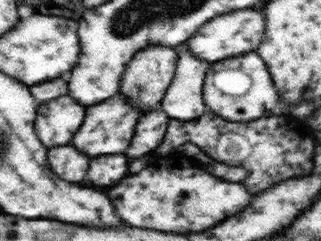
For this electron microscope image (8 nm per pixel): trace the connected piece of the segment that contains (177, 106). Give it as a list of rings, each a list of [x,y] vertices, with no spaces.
[[[186,43],[179,44],[176,49],[179,53],[178,70],[160,105],[172,119],[199,119],[209,109],[204,102],[204,83],[212,64],[195,57]]]

